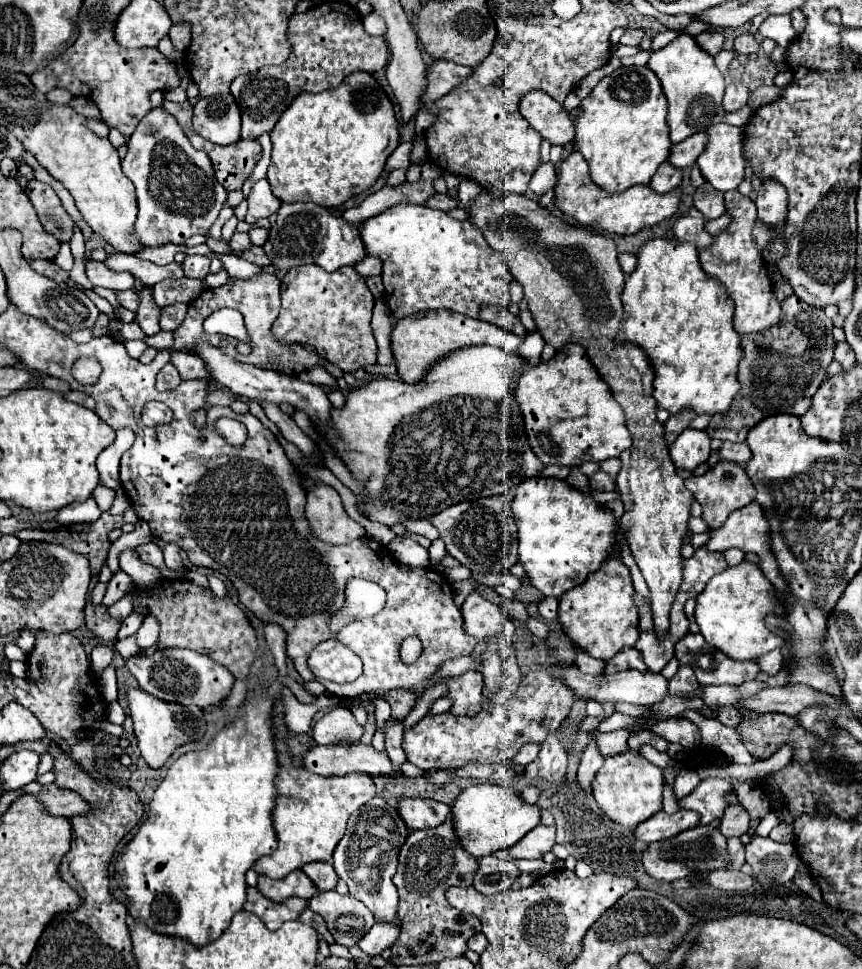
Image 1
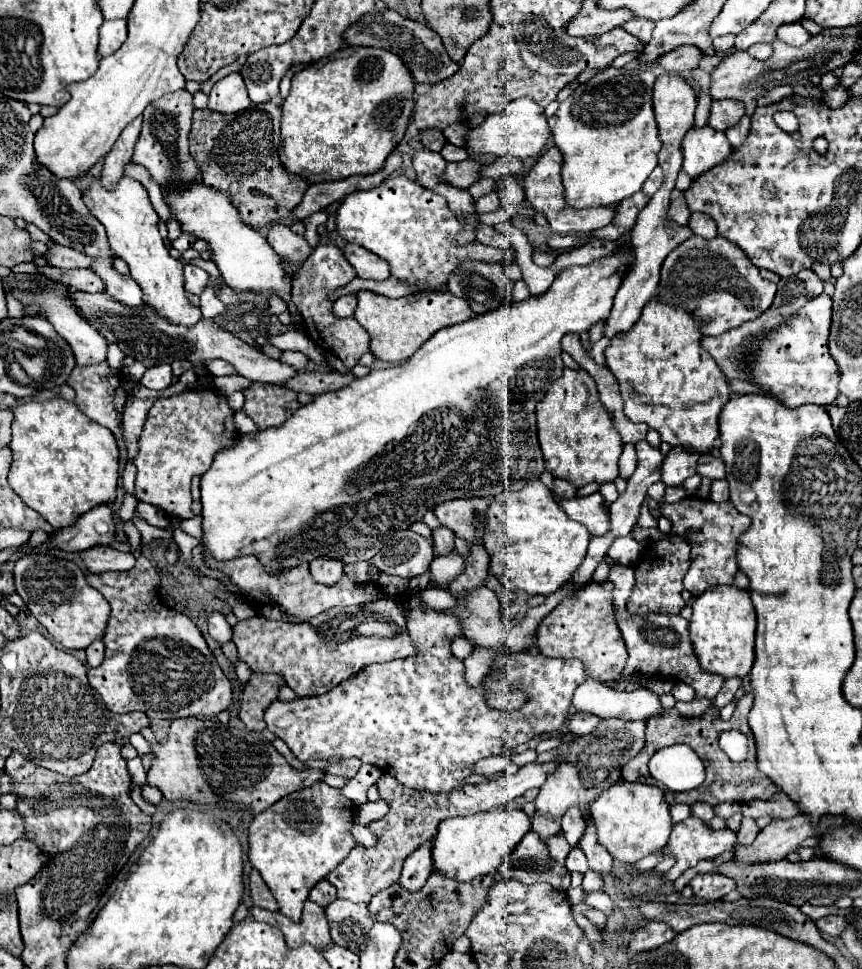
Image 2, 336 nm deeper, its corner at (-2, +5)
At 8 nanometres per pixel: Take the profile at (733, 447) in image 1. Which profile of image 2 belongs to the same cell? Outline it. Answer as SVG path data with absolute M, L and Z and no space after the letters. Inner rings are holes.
M702 454L698 458L696 472L710 480L722 480L724 478L724 462L720 458L714 458L712 454Z

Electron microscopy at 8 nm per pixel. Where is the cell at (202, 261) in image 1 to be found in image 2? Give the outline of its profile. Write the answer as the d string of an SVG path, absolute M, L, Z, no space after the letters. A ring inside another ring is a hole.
M186 264L184 266L184 286L186 286L186 292L190 294L196 294L200 296L208 284L210 276L206 270L194 266L194 264Z

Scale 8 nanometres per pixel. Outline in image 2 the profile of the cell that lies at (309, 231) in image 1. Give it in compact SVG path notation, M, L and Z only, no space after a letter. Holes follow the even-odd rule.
M346 244L344 248L346 260L354 266L360 278L370 280L386 280L390 276L390 266L386 260L376 256L374 252L358 246L358 244Z

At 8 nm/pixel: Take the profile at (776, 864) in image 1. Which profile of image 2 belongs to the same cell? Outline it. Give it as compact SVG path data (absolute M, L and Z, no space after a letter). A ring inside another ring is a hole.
M742 818L740 830L736 832L736 834L738 834L738 844L752 844L758 832L760 832L760 830L758 830L758 826L756 826L756 820L752 820L752 818Z

